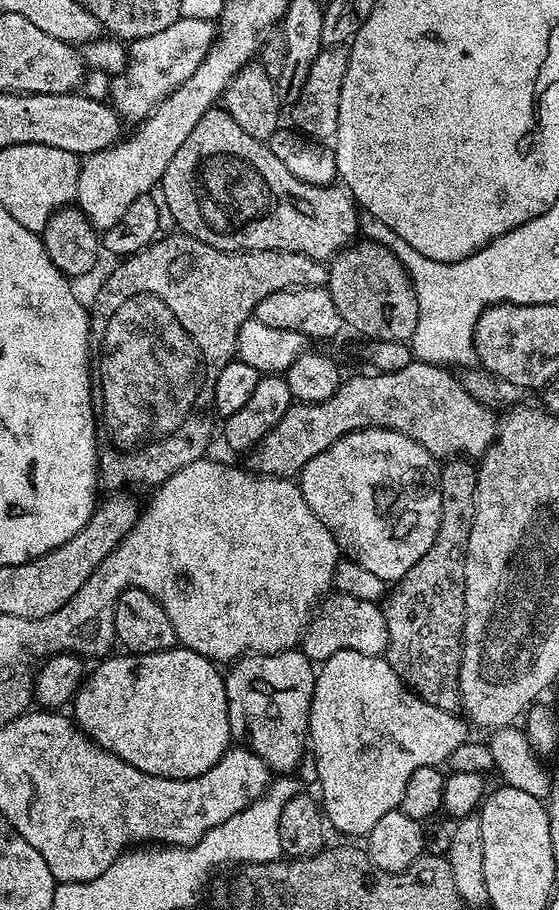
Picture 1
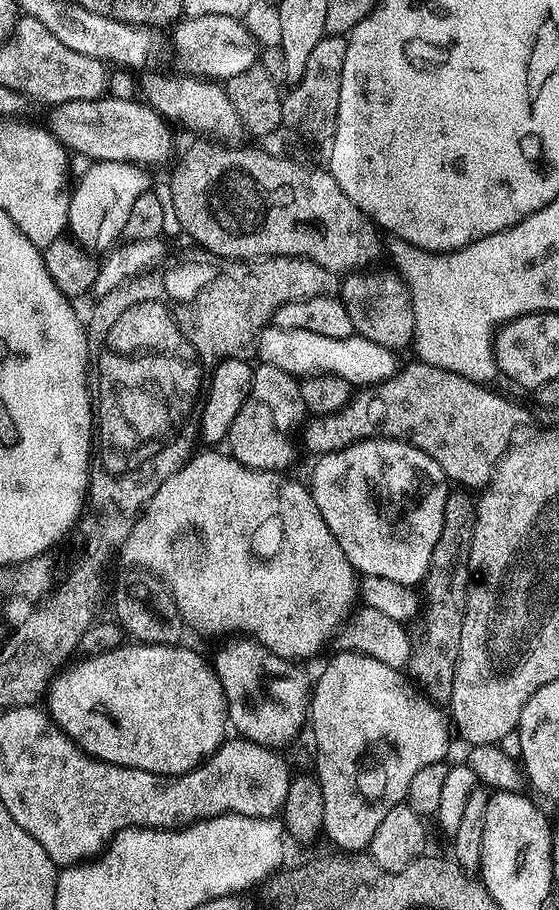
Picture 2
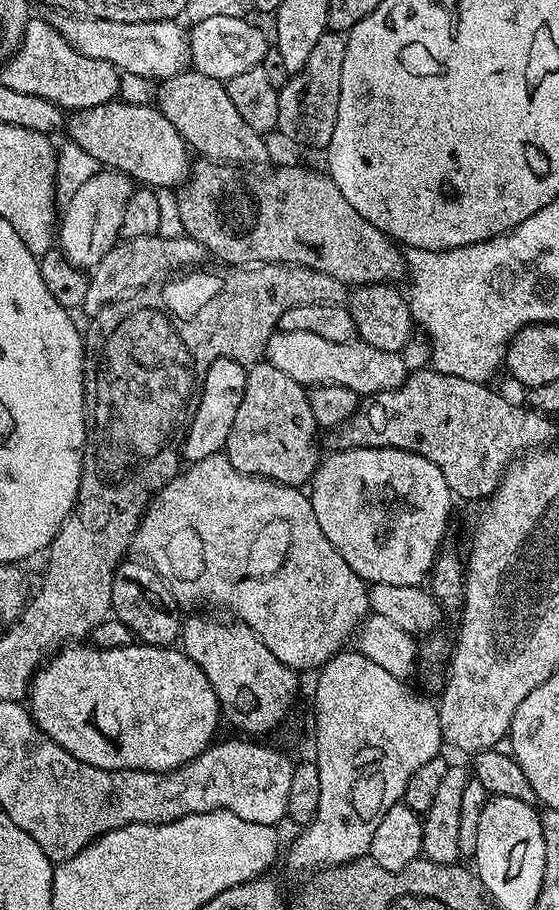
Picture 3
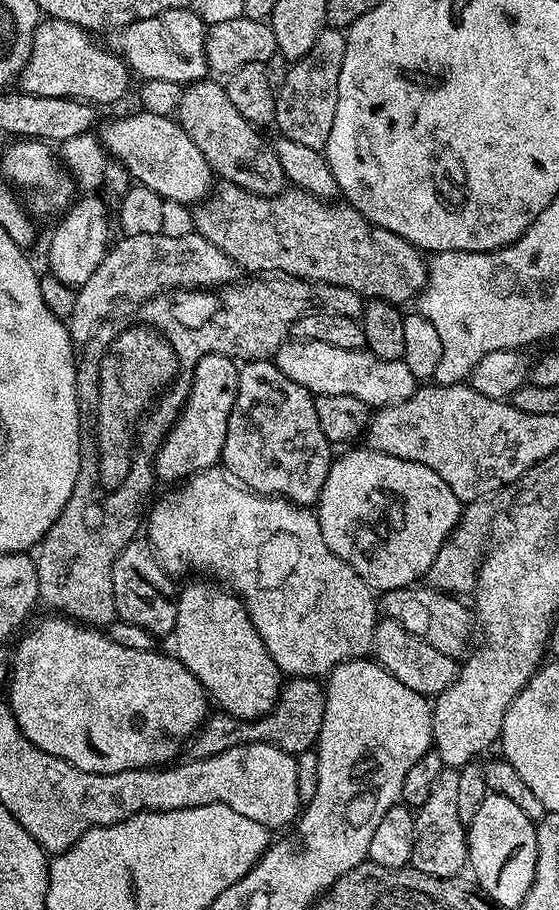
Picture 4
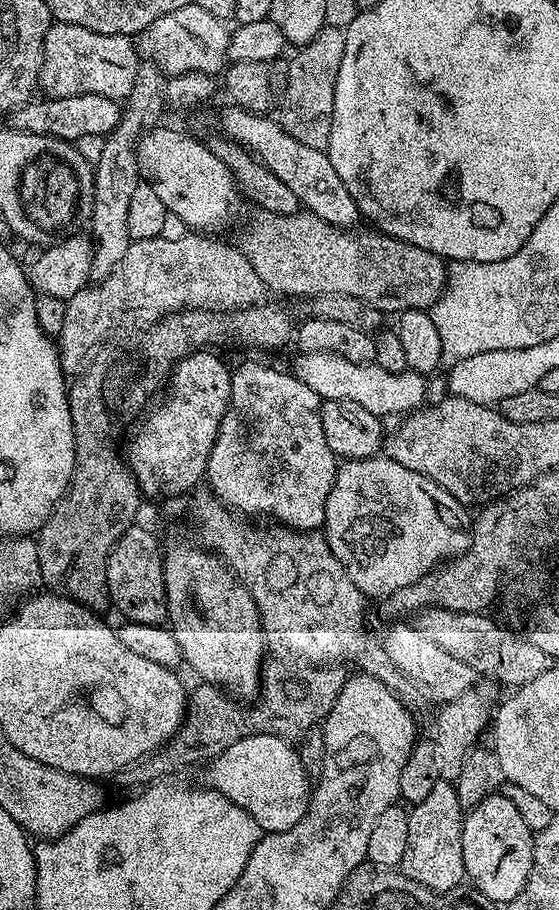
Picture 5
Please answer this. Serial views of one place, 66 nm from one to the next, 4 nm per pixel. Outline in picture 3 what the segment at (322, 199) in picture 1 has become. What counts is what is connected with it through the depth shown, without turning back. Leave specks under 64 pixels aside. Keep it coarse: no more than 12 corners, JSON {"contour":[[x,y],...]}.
{"contour":[[205,158],[184,235],[228,266],[297,264],[349,286],[404,253],[323,171],[244,180]]}

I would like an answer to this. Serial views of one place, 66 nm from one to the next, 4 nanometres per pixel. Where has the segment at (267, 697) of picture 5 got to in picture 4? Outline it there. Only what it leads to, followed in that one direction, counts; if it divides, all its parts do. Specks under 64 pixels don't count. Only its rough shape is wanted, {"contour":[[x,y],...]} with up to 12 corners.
{"contour":[[298,676],[258,720],[213,711],[187,741],[190,760],[239,744],[291,754],[320,739],[324,688]]}

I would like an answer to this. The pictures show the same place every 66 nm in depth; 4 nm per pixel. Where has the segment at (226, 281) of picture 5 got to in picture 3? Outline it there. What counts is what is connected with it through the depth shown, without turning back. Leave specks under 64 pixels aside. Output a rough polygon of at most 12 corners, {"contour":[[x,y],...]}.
{"contour":[[124,238],[91,269],[83,311],[205,259],[178,238]]}

